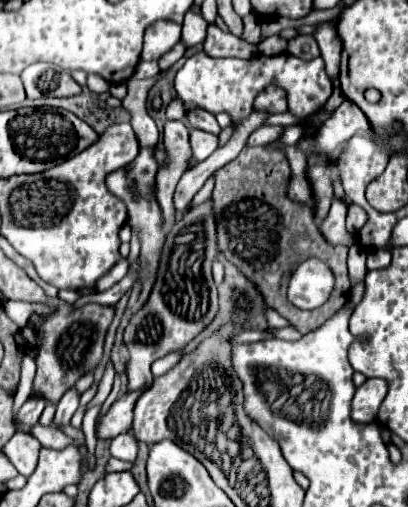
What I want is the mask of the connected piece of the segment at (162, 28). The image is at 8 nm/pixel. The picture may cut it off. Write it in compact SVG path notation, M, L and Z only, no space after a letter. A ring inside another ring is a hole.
M158 20L150 24L144 34L142 60L158 60L158 56L168 52L176 40L180 40L180 36L176 36L176 22Z

